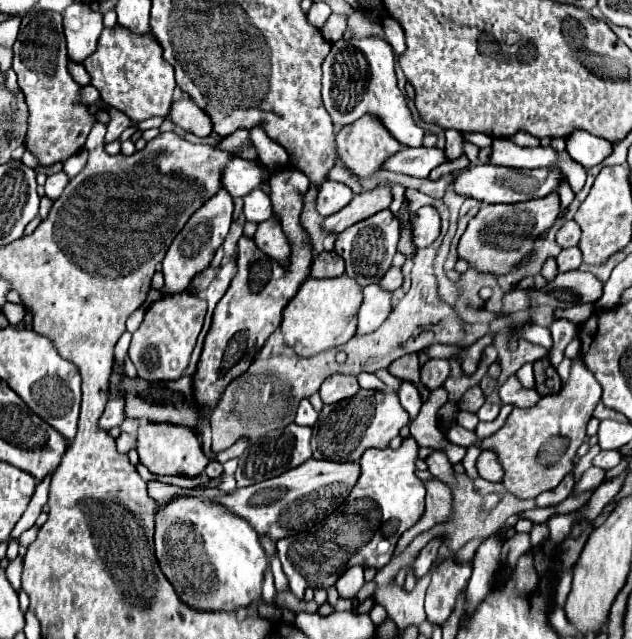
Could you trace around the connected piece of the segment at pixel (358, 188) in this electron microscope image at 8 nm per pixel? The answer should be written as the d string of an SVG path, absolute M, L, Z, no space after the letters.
M338 163L331 169L327 180L347 184L353 190L354 194L359 194L364 191L357 178L342 163Z

